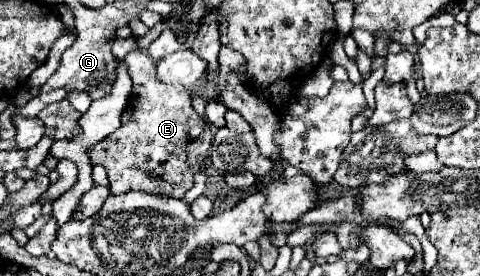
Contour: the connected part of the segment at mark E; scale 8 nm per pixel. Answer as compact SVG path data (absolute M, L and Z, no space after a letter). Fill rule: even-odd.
M145 51L127 53L125 63L129 77L133 79L133 93L129 95L121 127L105 141L93 145L89 149L89 159L91 163L99 163L107 169L113 195L147 191L183 199L183 195L193 187L193 175L199 171L199 163L207 159L211 149L211 125L193 111L189 93L183 85L165 85L157 81L155 61ZM141 169L161 173L165 181L149 181L145 173L139 173Z

